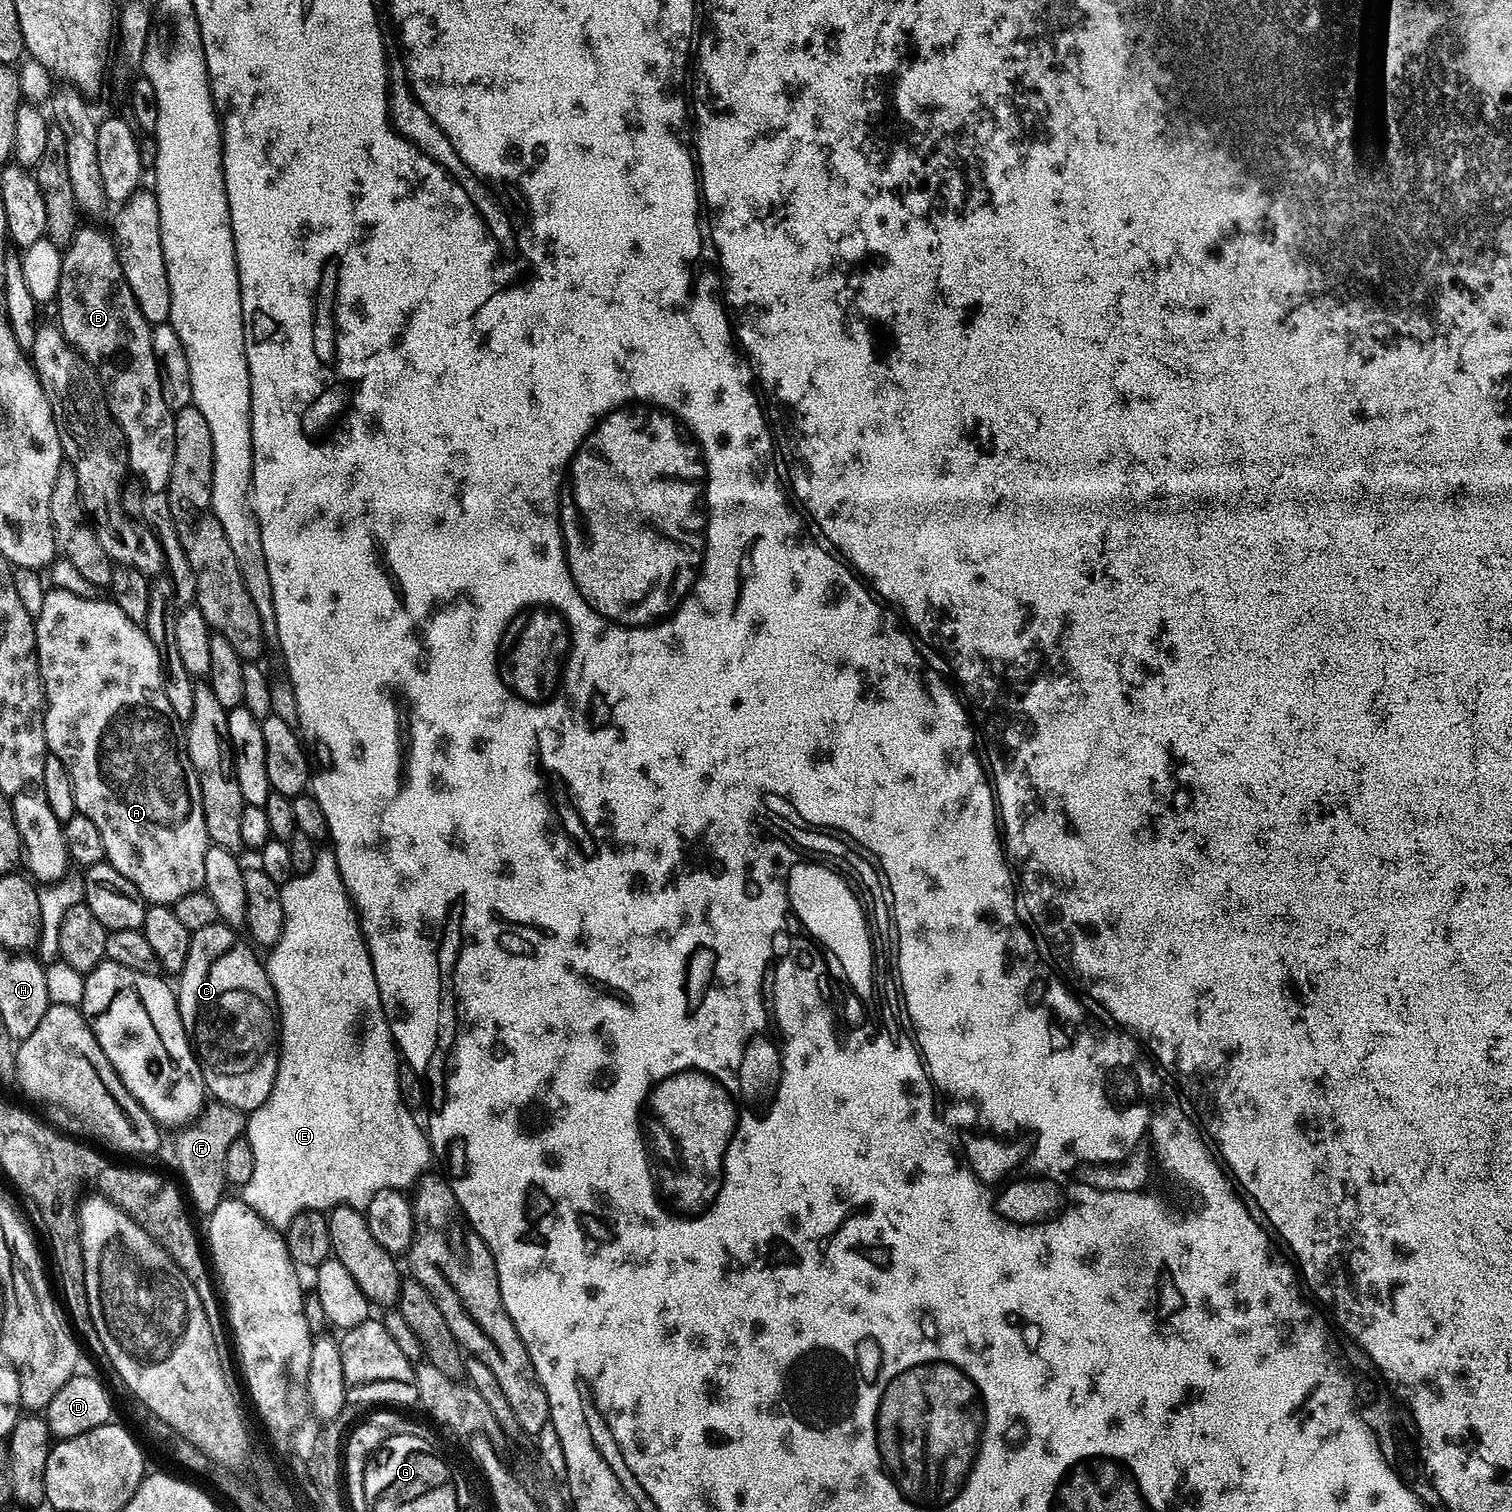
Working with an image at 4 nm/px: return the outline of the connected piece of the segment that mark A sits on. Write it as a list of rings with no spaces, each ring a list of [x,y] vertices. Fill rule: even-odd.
[[[49,587],[48,593],[40,600],[40,613],[34,616],[36,625],[36,651],[34,653],[40,671],[40,685],[44,687],[44,729],[46,742],[51,755],[66,766],[66,774],[70,774],[70,782],[74,786],[74,802],[76,811],[81,816],[90,818],[94,826],[98,826],[98,834],[102,834],[104,860],[122,874],[122,878],[130,878],[134,886],[144,895],[149,905],[166,904],[175,906],[178,898],[191,892],[203,889],[206,878],[206,850],[210,847],[206,818],[202,814],[202,790],[200,779],[190,762],[188,741],[186,739],[186,724],[174,714],[170,701],[164,689],[164,669],[161,668],[159,652],[155,649],[145,629],[135,624],[111,598],[82,598],[78,594],[70,594],[70,590]]]

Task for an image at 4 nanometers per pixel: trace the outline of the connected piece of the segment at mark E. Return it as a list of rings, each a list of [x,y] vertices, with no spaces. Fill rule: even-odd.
[[[331,850],[317,851],[314,858],[314,866],[310,870],[293,875],[292,879],[280,885],[280,897],[282,898],[282,914],[284,915],[284,929],[280,935],[280,941],[266,956],[268,977],[272,983],[272,989],[276,995],[278,1009],[278,1047],[280,1061],[274,1078],[274,1086],[262,1102],[247,1117],[246,1139],[250,1142],[250,1150],[254,1150],[254,1174],[250,1182],[242,1186],[242,1199],[244,1203],[251,1204],[252,1209],[277,1230],[287,1230],[290,1222],[299,1212],[324,1212],[336,1207],[337,1204],[349,1204],[351,1208],[367,1210],[370,1206],[370,1198],[378,1194],[378,1190],[387,1188],[399,1188],[408,1190],[413,1187],[425,1175],[428,1163],[433,1163],[432,1146],[428,1143],[425,1129],[416,1121],[417,1117],[402,1102],[400,1097],[400,1069],[401,1057],[398,1049],[392,1041],[392,1031],[388,1025],[388,1019],[384,1017],[384,1007],[378,994],[378,982],[374,978],[374,966],[370,962],[368,947],[364,941],[364,935],[360,929],[360,918],[352,907],[352,898],[349,896],[346,886],[342,882],[342,874],[338,870],[336,854]],[[340,1148],[348,1148],[348,1164],[340,1168]]]

